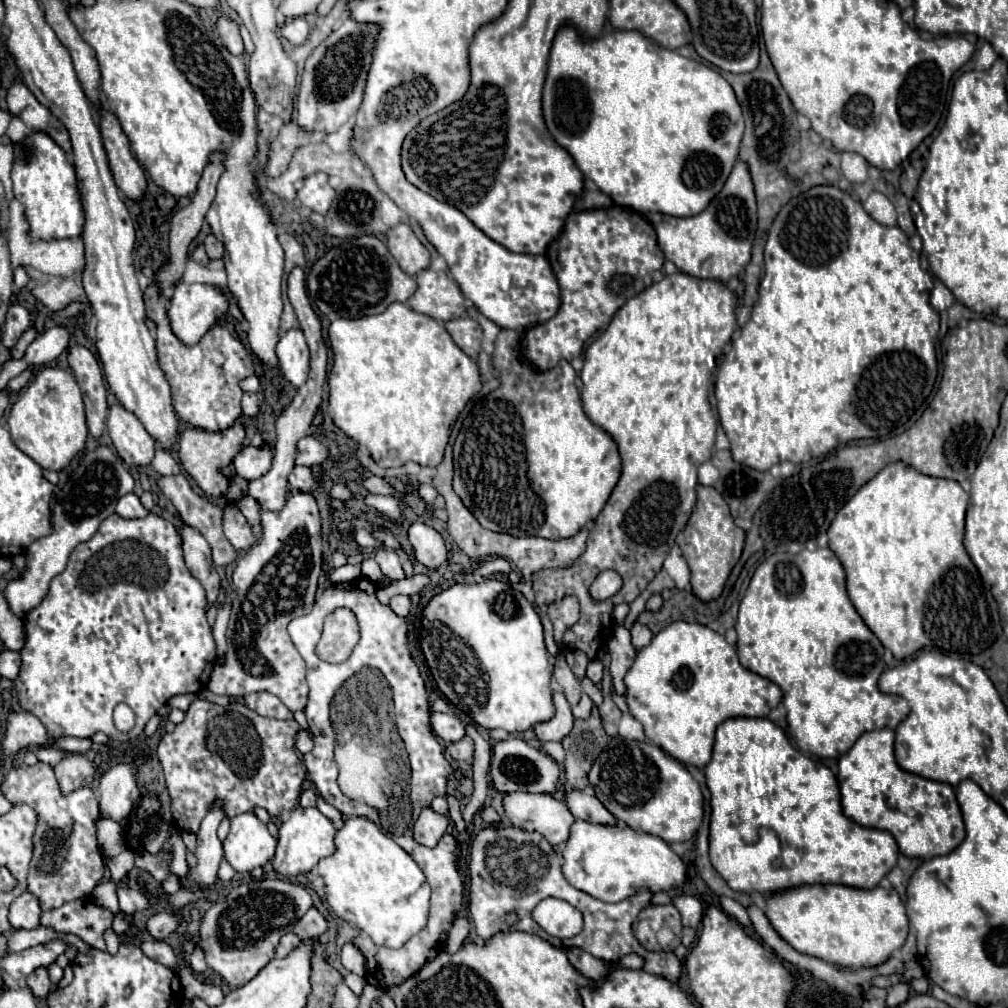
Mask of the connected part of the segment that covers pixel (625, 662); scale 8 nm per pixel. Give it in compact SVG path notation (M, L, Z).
M617 625L611 631L611 637L607 641L607 651L611 655L611 675L613 675L613 685L617 693L625 693L625 683L623 677L629 671L629 667L633 665L633 655L637 653L633 643L631 643L631 633L627 627Z

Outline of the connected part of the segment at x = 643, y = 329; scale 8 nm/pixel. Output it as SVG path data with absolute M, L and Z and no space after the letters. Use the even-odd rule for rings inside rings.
M677 271L671 277L653 283L617 309L609 327L585 351L585 367L581 371L583 409L587 417L607 431L619 445L623 471L607 505L589 531L585 553L567 569L541 569L533 573L537 603L555 603L565 595L575 595L581 603L579 623L563 637L563 645L569 649L579 649L589 657L595 657L609 637L613 607L619 603L631 603L653 581L673 549L677 533L689 521L695 505L697 469L703 461L711 459L716 440L717 420L711 413L707 383L717 357L737 327L735 309L737 297L721 281L697 279ZM605 569L613 569L623 577L623 589L611 599L597 603L589 599L589 583L593 583L593 579Z

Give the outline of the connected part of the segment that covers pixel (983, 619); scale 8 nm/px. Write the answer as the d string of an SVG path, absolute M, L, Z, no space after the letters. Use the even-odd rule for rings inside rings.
M903 461L897 463L889 463L885 465L871 481L867 481L835 515L833 523L827 529L829 535L829 549L835 551L835 555L839 557L839 561L843 563L845 575L847 575L847 593L851 603L855 605L857 613L861 615L861 619L865 621L865 625L877 635L877 639L883 643L885 649L889 649L897 659L905 659L909 655L913 655L915 651L931 645L937 647L941 651L945 651L947 655L957 655L957 657L971 657L977 655L985 649L989 649L993 645L993 641L1001 635L1001 619L999 619L999 611L997 611L997 603L991 595L991 591L983 585L983 579L979 577L977 567L973 565L973 561L969 559L965 547L963 547L963 531L965 531L965 511L967 511L967 501L969 495L963 491L963 487L957 481L951 479L939 479L939 477L929 477L923 475L919 471L915 471L913 467L905 465Z

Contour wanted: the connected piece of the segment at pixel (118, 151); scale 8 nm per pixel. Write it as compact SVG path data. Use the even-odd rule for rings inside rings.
M107 109L101 111L101 137L107 151L109 167L113 171L115 185L131 201L141 201L147 193L147 179L141 165L129 151L129 139L121 131L117 117Z

